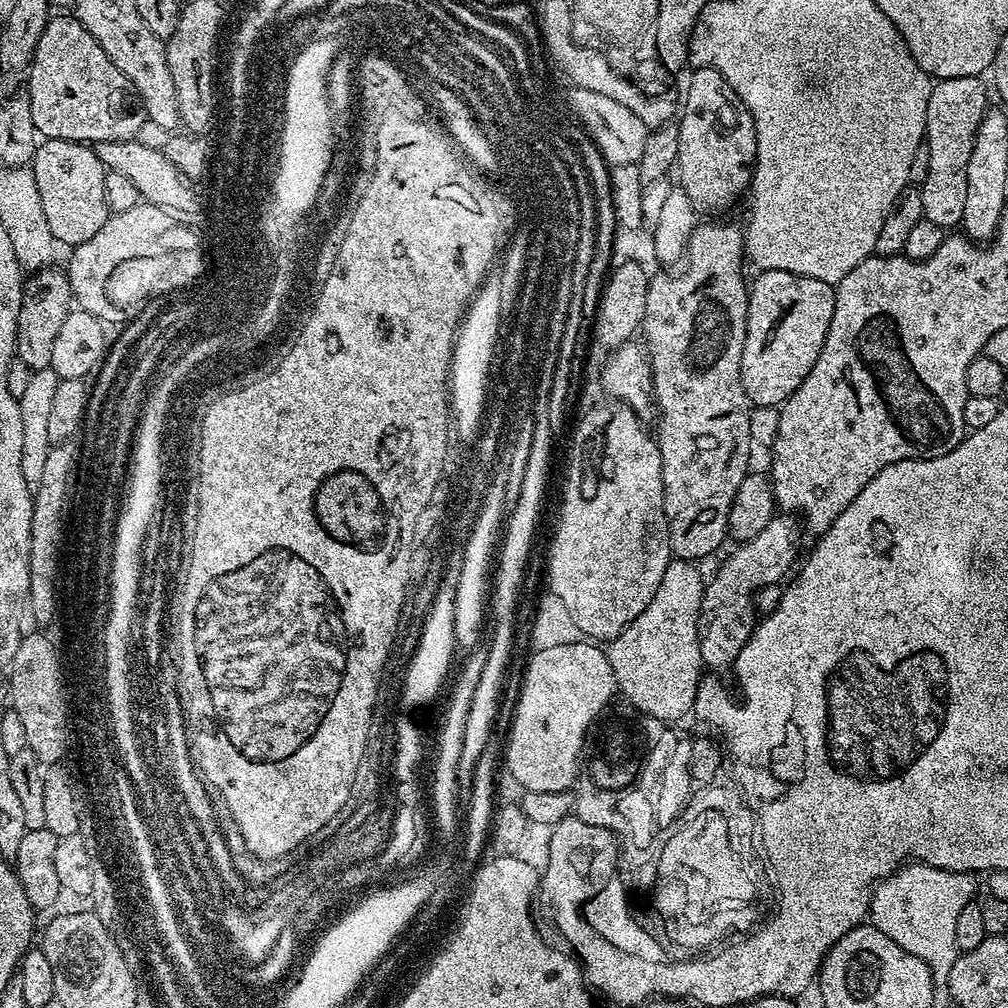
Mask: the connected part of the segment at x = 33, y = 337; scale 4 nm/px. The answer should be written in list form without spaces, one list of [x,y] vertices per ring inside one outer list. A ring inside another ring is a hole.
[[[41,269],[25,285],[24,304],[18,314],[15,359],[26,362],[33,372],[52,367],[50,354],[54,350],[54,338],[58,338],[58,330],[62,330],[62,322],[74,304],[67,275],[54,269]]]

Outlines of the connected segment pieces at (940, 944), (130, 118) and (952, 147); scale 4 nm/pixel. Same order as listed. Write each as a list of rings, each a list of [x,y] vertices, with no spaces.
[[[919,862],[905,863],[873,887],[870,897],[870,923],[873,928],[882,930],[882,934],[886,934],[890,942],[898,942],[898,946],[902,946],[906,954],[922,958],[922,962],[926,962],[926,966],[930,966],[937,977],[947,977],[958,955],[954,942],[958,913],[962,911],[962,906],[973,903],[976,880],[977,877],[971,872],[951,872]]]
[[[56,14],[49,19],[32,55],[26,79],[34,126],[41,137],[49,140],[78,140],[92,146],[135,140],[146,119],[126,74],[106,58],[106,50],[94,42],[94,34],[71,15]]]
[[[979,76],[936,80],[930,90],[930,102],[926,105],[924,138],[930,146],[930,170],[926,182],[919,185],[922,210],[925,220],[935,222],[945,230],[955,229],[952,227],[960,224],[962,210],[966,207],[966,168],[974,150],[978,126],[990,107],[984,82]]]

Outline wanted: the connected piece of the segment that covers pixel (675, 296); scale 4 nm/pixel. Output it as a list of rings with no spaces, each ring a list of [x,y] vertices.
[[[704,222],[697,223],[696,229],[692,231],[692,237],[688,239],[687,249],[682,257],[682,265],[684,269],[681,272],[672,272],[664,270],[661,276],[653,275],[649,282],[649,293],[646,294],[646,314],[644,315],[644,323],[642,325],[642,339],[643,347],[648,353],[648,366],[652,369],[652,398],[654,401],[655,411],[660,411],[660,432],[658,431],[658,443],[660,446],[660,453],[662,454],[662,482],[664,483],[664,513],[668,519],[668,533],[670,534],[670,546],[672,547],[672,555],[677,560],[689,560],[693,562],[700,562],[703,556],[708,556],[711,552],[716,552],[720,548],[720,543],[723,542],[724,536],[729,535],[730,529],[728,527],[728,515],[732,509],[734,498],[738,494],[738,486],[742,486],[742,478],[746,478],[750,471],[748,459],[752,456],[754,445],[750,438],[750,414],[753,410],[753,405],[750,403],[746,390],[742,386],[742,346],[746,342],[746,322],[748,321],[748,290],[750,287],[749,281],[744,281],[744,264],[746,268],[746,253],[744,250],[744,228],[736,224],[704,224]]]

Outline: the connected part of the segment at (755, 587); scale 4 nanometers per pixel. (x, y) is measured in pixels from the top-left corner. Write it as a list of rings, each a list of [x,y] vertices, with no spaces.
[[[795,515],[773,516],[762,534],[736,546],[721,562],[720,569],[705,583],[698,622],[701,658],[705,669],[720,674],[723,668],[731,669],[735,665],[742,646],[758,623],[756,593],[767,584],[779,585],[788,567],[797,563],[796,543],[800,540],[800,532],[802,528]]]

